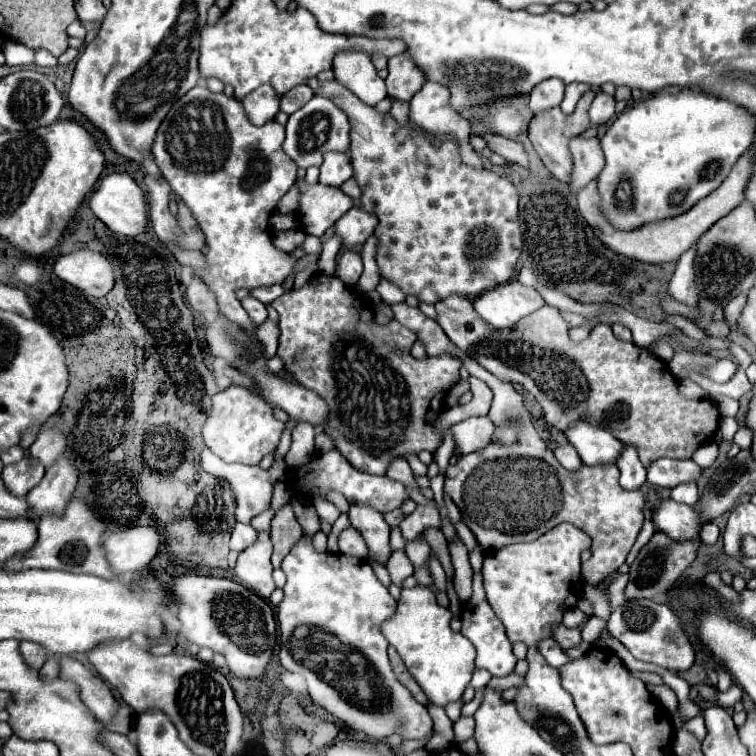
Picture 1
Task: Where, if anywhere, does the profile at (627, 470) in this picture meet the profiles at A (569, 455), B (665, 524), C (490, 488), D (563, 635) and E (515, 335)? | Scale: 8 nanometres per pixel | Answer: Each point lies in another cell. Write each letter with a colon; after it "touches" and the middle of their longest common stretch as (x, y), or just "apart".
A: apart
B: apart
C: touches (620, 482)
D: apart
E: touches (637, 453)

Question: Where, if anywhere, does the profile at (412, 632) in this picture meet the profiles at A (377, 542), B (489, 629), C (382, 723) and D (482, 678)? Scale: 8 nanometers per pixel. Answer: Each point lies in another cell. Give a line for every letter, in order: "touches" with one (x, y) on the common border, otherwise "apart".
A: apart
B: touches (472, 645)
C: touches (385, 621)
D: touches (471, 677)

